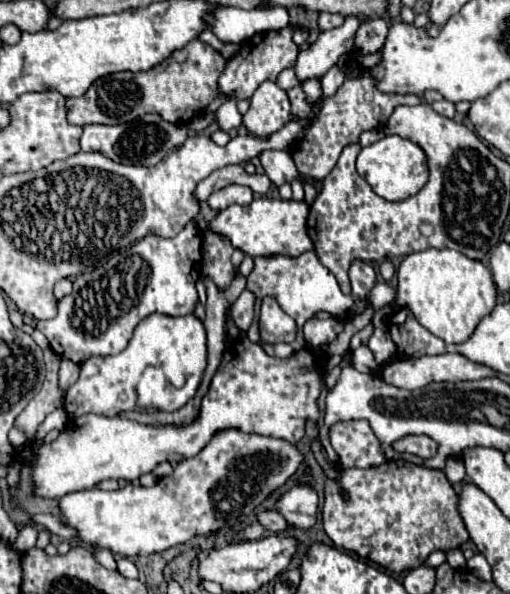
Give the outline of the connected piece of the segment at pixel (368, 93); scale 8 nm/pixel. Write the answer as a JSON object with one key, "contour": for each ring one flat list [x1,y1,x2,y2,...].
{"contour":[[352,72,338,88,338,92,322,104,322,110,316,122,308,128,304,142,298,150,294,150,292,158,298,166,298,172,310,180,326,178,328,172,336,166,342,148,358,142,360,132,384,126,396,106,420,103,421,98,414,94,384,94,376,88,376,80,368,72]]}

